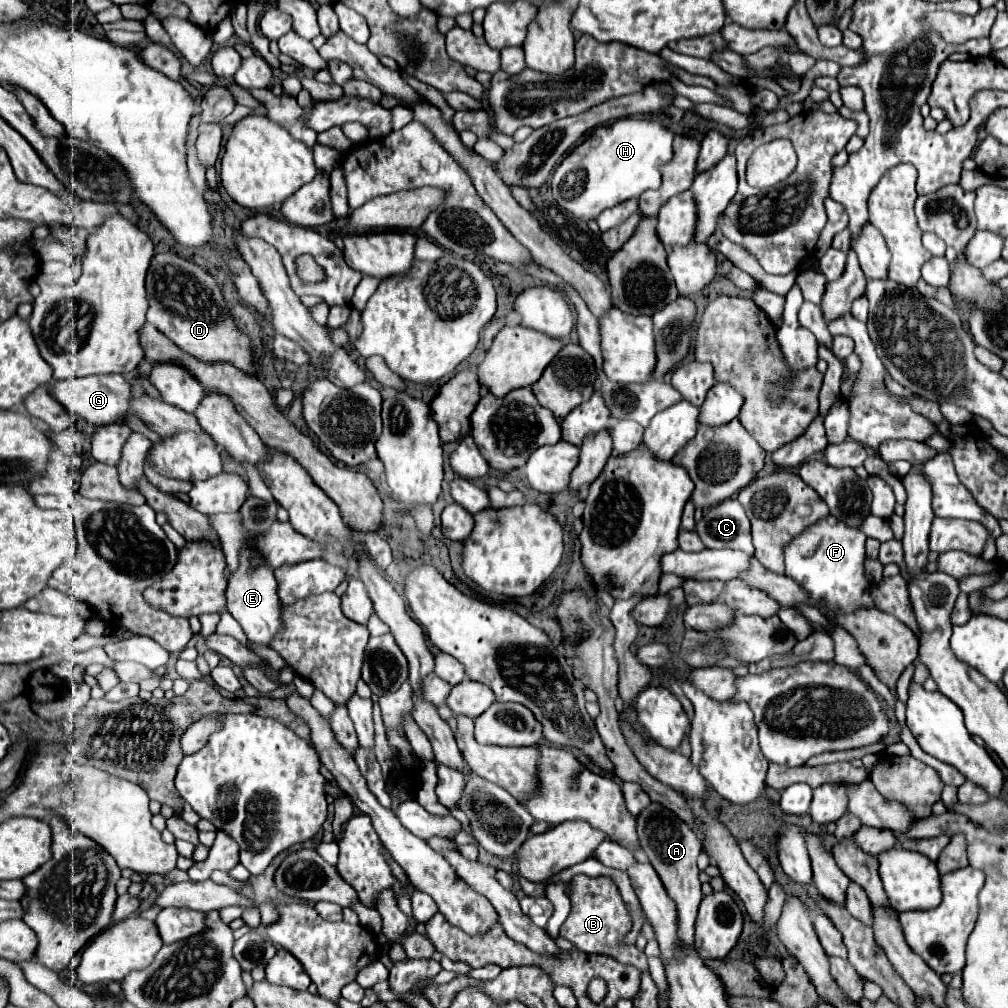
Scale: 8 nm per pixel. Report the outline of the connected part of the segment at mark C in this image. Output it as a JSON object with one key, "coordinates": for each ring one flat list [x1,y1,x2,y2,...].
{"coordinates":[[727,498,703,512,695,532,703,540,705,548,731,548,749,556,753,554,751,526,743,506,735,498]]}

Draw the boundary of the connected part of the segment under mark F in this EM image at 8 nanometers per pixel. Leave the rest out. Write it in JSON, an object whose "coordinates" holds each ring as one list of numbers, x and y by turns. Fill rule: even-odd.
{"coordinates":[[829,516,787,544,785,574,805,588,811,600,823,602,827,614,851,614,857,610,875,608,871,596,873,584,865,576,865,540,867,536,861,530,847,528,847,524,839,524,839,520]]}

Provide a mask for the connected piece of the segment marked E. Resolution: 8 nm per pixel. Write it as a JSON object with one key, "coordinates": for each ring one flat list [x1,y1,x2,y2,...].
{"coordinates":[[247,568,233,572,227,586,227,610,241,624,251,644,269,648,277,632,283,628,281,600,277,596,277,580,271,568,259,568,259,572,251,572,251,576,247,576]]}

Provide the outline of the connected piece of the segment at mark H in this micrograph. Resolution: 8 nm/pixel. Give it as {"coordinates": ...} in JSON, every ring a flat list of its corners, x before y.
{"coordinates":[[619,118,611,124,599,126,555,170,551,182,553,198,577,218,591,220,605,208,621,204,629,198,639,198,645,190,657,190,661,184,661,166,673,158,673,140,675,132,655,118]]}

